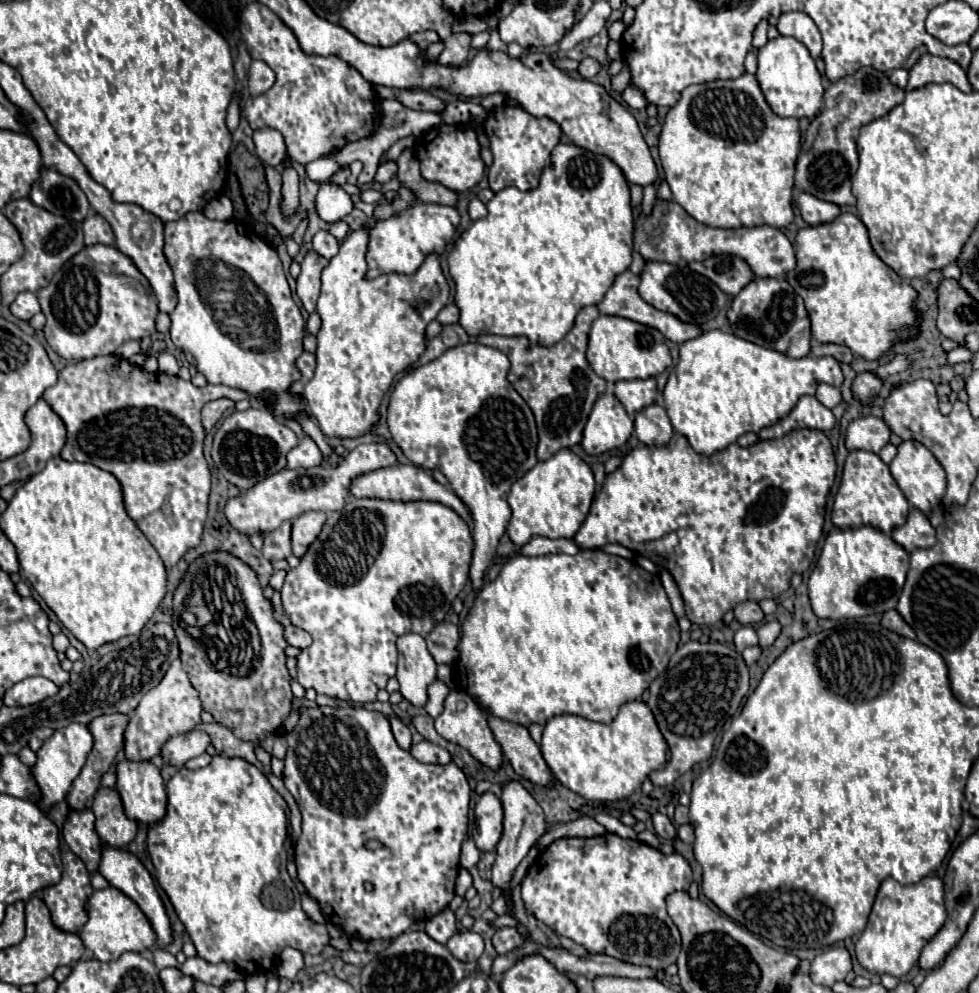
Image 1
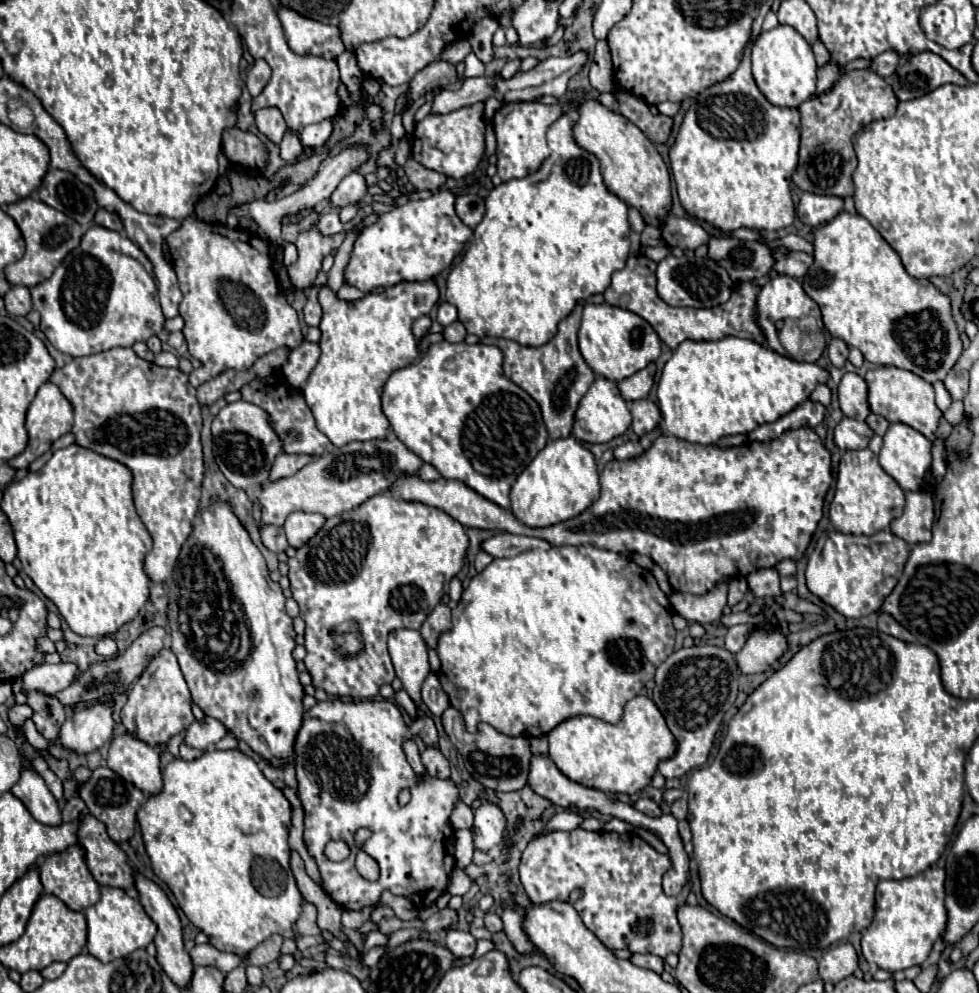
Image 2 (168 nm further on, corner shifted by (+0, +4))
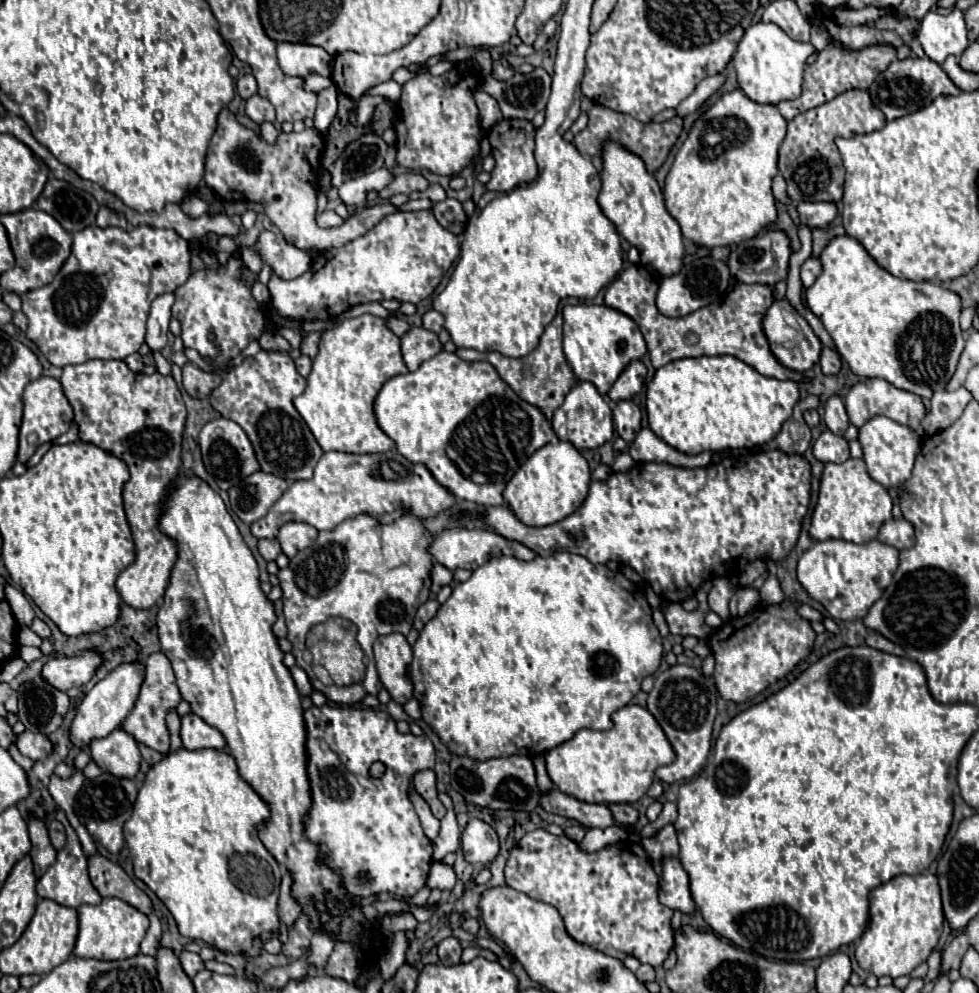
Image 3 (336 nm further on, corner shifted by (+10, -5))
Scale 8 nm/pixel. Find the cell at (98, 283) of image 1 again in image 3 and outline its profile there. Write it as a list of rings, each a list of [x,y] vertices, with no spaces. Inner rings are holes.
[[[88,226],[74,234],[72,254],[64,262],[56,278],[22,296],[22,312],[28,318],[26,336],[40,348],[40,352],[54,366],[82,364],[92,358],[124,360],[138,352],[146,334],[146,318],[150,302],[165,292],[174,292],[190,276],[190,248],[188,242],[174,230],[136,226],[130,234],[122,228]]]

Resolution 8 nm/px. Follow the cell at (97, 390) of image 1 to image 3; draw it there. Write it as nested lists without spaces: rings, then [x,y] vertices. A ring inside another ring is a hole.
[[[86,360],[84,364],[64,366],[62,372],[62,388],[74,408],[74,420],[80,426],[80,440],[96,444],[98,448],[112,452],[130,468],[130,480],[122,488],[124,510],[132,530],[132,538],[136,544],[134,562],[118,576],[116,590],[124,604],[132,608],[150,608],[162,596],[170,580],[170,570],[176,562],[176,544],[158,530],[158,516],[162,510],[162,500],[168,494],[168,486],[178,474],[180,468],[180,450],[182,450],[182,430],[186,422],[186,408],[182,402],[182,394],[172,376],[162,376],[154,372],[150,376],[132,372],[122,360]]]

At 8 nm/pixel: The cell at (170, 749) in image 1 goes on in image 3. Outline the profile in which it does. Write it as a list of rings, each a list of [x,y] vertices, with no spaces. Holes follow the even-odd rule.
[[[192,712],[182,716],[180,734],[182,734],[182,744],[188,750],[200,750],[200,748],[222,750],[226,746],[224,736],[216,728],[208,726],[200,716],[196,716]]]

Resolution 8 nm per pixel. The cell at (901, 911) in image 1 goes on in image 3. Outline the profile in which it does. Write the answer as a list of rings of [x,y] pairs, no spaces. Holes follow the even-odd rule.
[[[900,874],[874,888],[870,900],[870,924],[856,942],[856,960],[866,972],[880,976],[908,976],[918,964],[926,962],[938,946],[944,926],[940,886],[934,874]]]

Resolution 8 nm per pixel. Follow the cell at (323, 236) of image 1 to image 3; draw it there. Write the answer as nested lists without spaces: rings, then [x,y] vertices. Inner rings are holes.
[[[324,210],[322,214],[318,214],[316,222],[318,222],[318,226],[322,226],[322,228],[332,228],[332,226],[340,226],[344,220],[342,220],[336,212],[332,212],[332,210]]]

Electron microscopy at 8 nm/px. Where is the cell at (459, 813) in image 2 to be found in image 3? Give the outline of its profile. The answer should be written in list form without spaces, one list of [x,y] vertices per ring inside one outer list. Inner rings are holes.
[[[422,770],[422,772],[418,772],[418,774],[414,776],[414,780],[412,780],[412,786],[414,786],[414,790],[428,802],[428,806],[432,808],[432,814],[442,820],[444,814],[446,814],[446,808],[444,808],[442,802],[438,800],[436,774],[434,774],[434,770]]]

